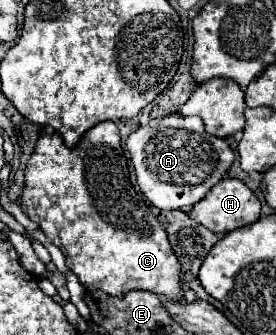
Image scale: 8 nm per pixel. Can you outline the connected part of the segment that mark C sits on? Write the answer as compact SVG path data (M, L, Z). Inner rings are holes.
M104 121L104 123L98 123L94 125L90 131L86 131L80 139L80 143L76 147L66 147L62 137L58 133L46 133L38 139L36 143L36 149L34 153L30 155L28 163L26 163L26 185L24 185L24 191L22 191L22 211L34 221L40 225L40 229L46 233L46 237L64 253L66 257L66 267L70 271L74 271L80 279L80 283L88 289L102 289L104 293L108 295L124 295L132 289L144 289L144 291L152 291L152 293L158 293L158 295L166 295L168 299L174 299L174 301L180 301L182 299L182 289L180 289L180 263L166 239L166 231L164 227L158 223L158 219L152 215L150 207L146 203L142 203L142 197L134 191L130 179L128 179L128 163L126 163L126 157L124 157L124 151L122 151L122 145L120 145L120 135L118 135L118 127L116 123L112 121Z

